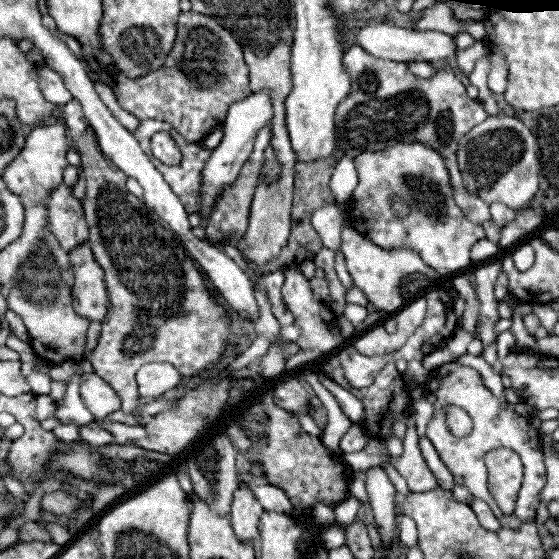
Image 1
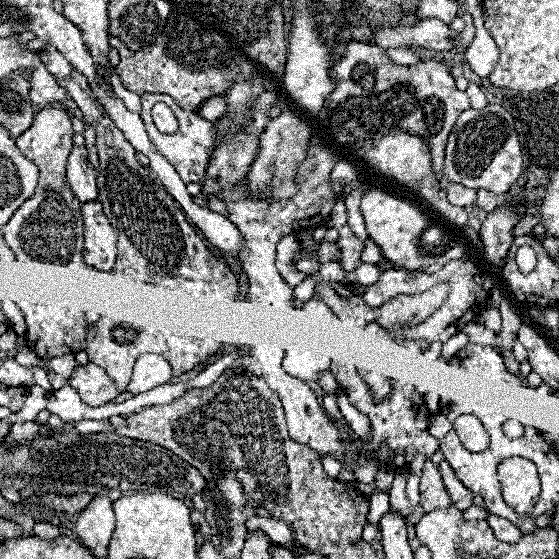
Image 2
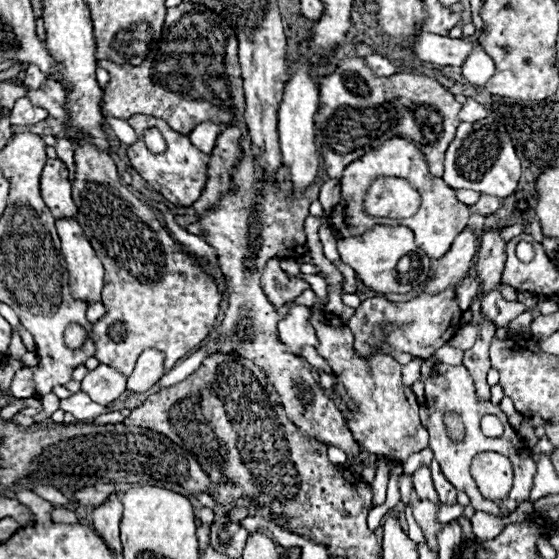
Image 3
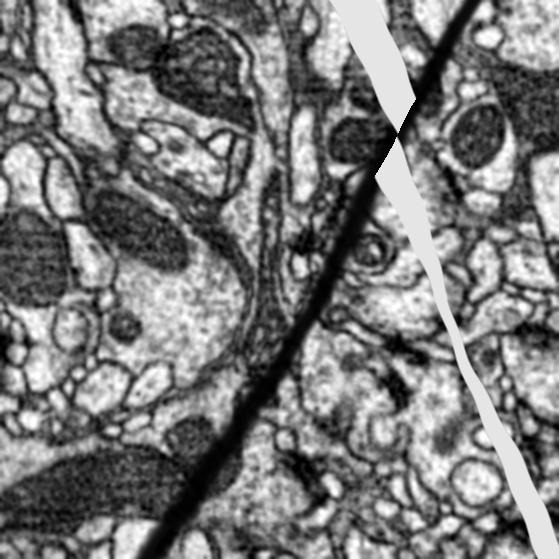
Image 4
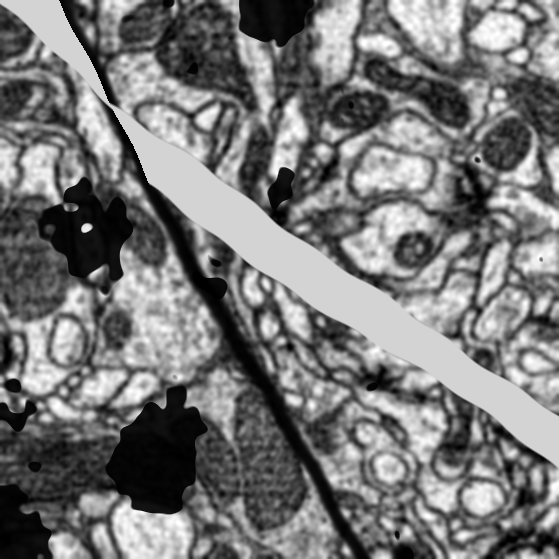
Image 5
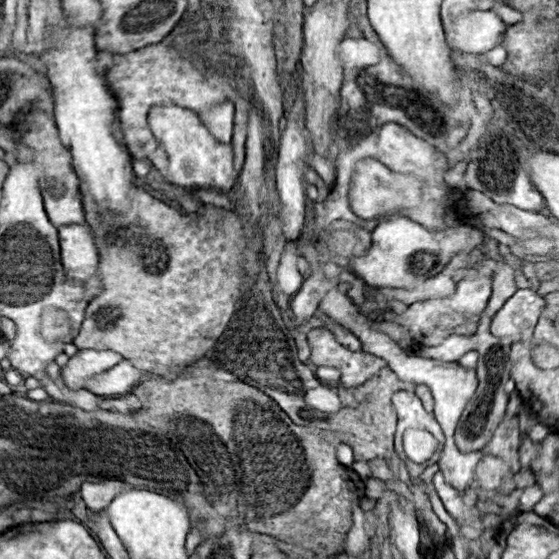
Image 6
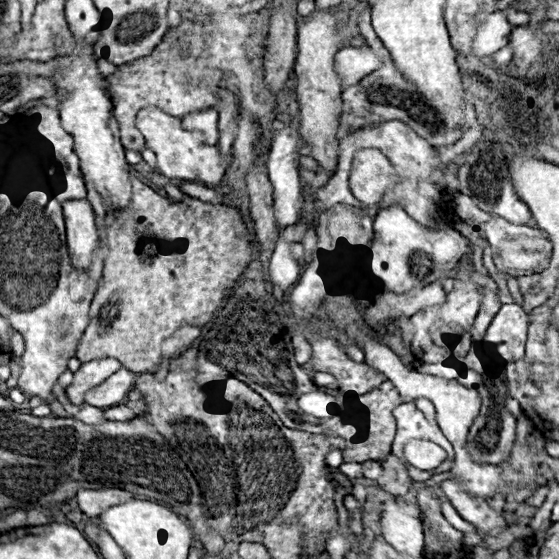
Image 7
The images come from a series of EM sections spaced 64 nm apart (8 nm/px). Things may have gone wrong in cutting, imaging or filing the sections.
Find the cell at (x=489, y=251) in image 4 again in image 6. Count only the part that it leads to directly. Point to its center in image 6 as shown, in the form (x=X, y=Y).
(x=504, y=288)

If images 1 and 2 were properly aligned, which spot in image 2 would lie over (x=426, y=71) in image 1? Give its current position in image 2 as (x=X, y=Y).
(x=419, y=61)

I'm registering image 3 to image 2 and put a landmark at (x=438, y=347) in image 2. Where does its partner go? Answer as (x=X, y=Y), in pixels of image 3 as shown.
(x=418, y=366)

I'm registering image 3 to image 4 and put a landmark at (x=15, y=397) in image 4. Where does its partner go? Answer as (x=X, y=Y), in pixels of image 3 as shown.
(x=28, y=395)

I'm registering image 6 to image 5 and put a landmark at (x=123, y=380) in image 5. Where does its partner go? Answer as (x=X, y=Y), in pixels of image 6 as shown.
(x=110, y=365)

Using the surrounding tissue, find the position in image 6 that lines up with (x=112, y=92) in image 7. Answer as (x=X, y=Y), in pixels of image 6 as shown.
(x=117, y=87)

